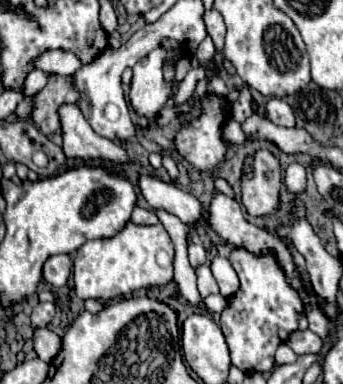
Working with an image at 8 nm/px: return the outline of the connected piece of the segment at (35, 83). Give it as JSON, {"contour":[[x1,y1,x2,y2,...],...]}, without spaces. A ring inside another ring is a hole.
{"contour":[[32,70,32,72,28,72,28,76,26,76,26,80,24,80,22,92,24,92,24,94,36,94,36,92,40,92,40,90,46,86,46,82,48,82,48,74,46,74,46,72,42,72,42,70]]}

